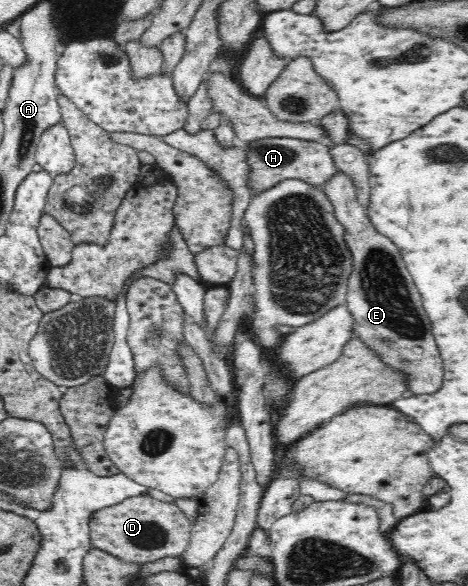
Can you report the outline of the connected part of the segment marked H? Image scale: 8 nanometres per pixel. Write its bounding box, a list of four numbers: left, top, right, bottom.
[246,138,338,196]

